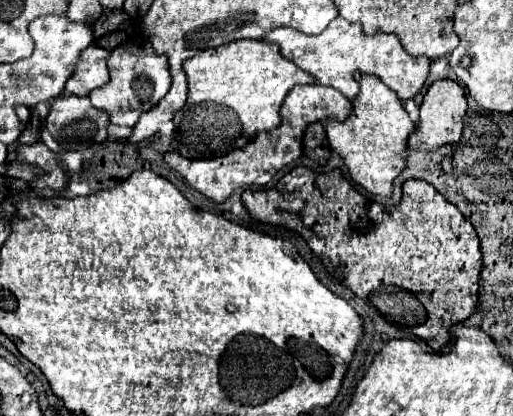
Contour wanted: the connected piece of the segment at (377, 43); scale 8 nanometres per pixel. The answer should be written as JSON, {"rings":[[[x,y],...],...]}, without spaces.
{"rings":[[[336,17],[320,35],[306,35],[306,33],[294,31],[290,27],[278,27],[276,31],[270,31],[264,37],[264,41],[278,43],[280,53],[286,59],[290,59],[300,69],[304,69],[314,79],[318,79],[316,83],[330,85],[348,99],[352,99],[358,93],[358,83],[352,77],[354,71],[380,77],[382,83],[388,85],[392,91],[396,91],[396,95],[402,101],[412,99],[428,77],[430,59],[426,55],[412,57],[410,53],[404,51],[404,47],[400,45],[400,39],[396,35],[382,33],[382,31],[376,31],[374,35],[366,35],[362,31],[362,27],[358,27],[358,23],[352,25],[342,17]]]}

